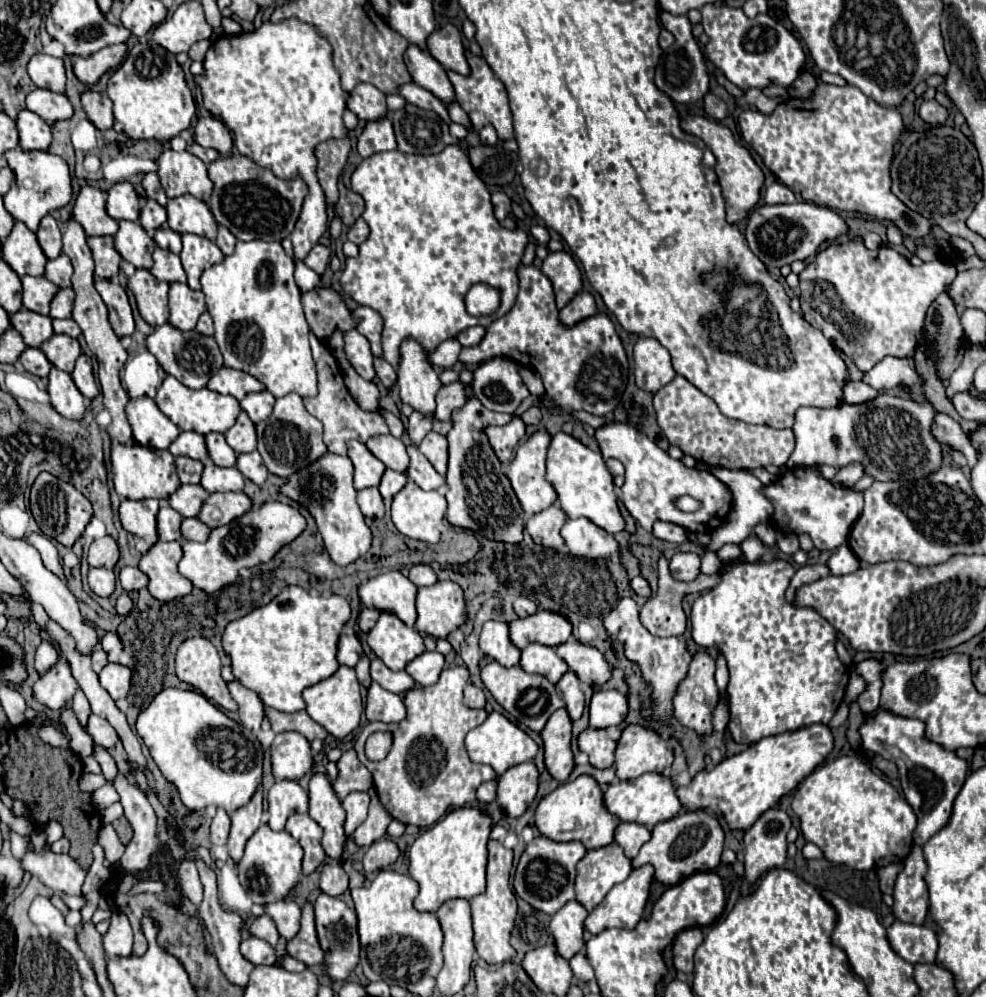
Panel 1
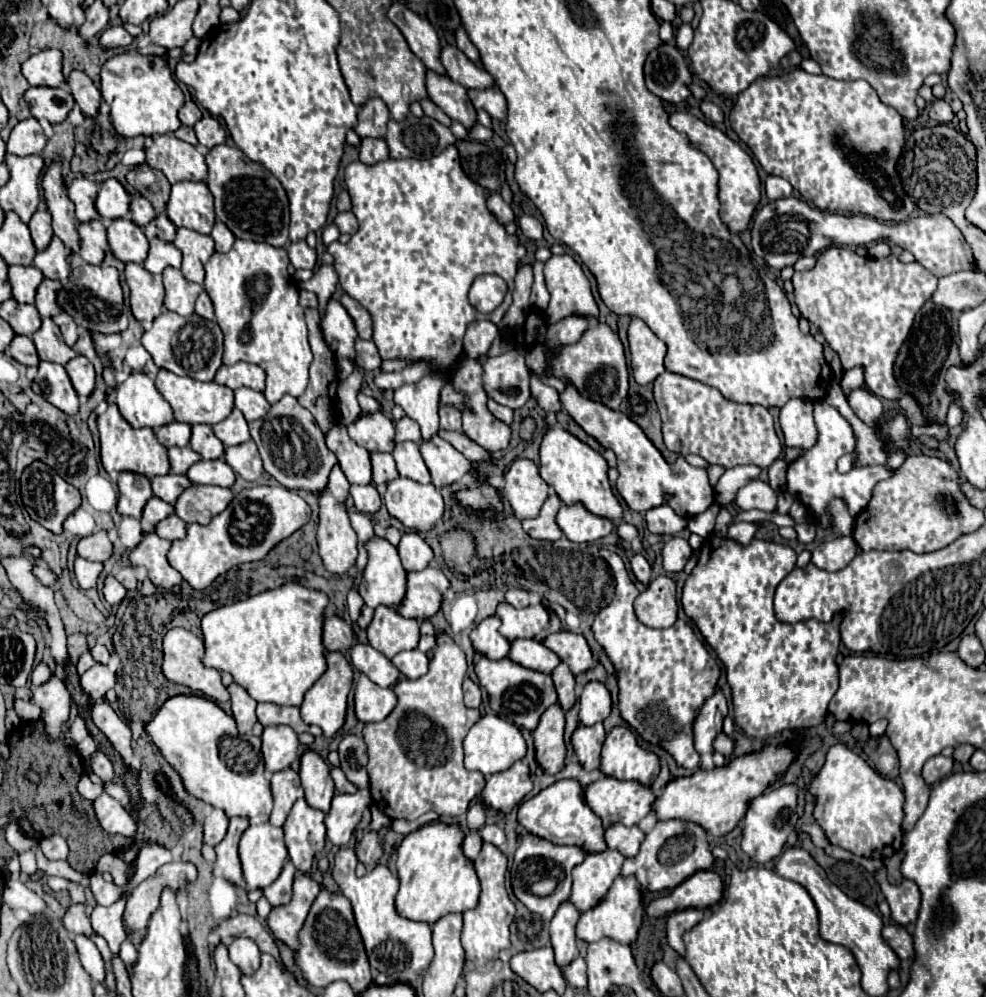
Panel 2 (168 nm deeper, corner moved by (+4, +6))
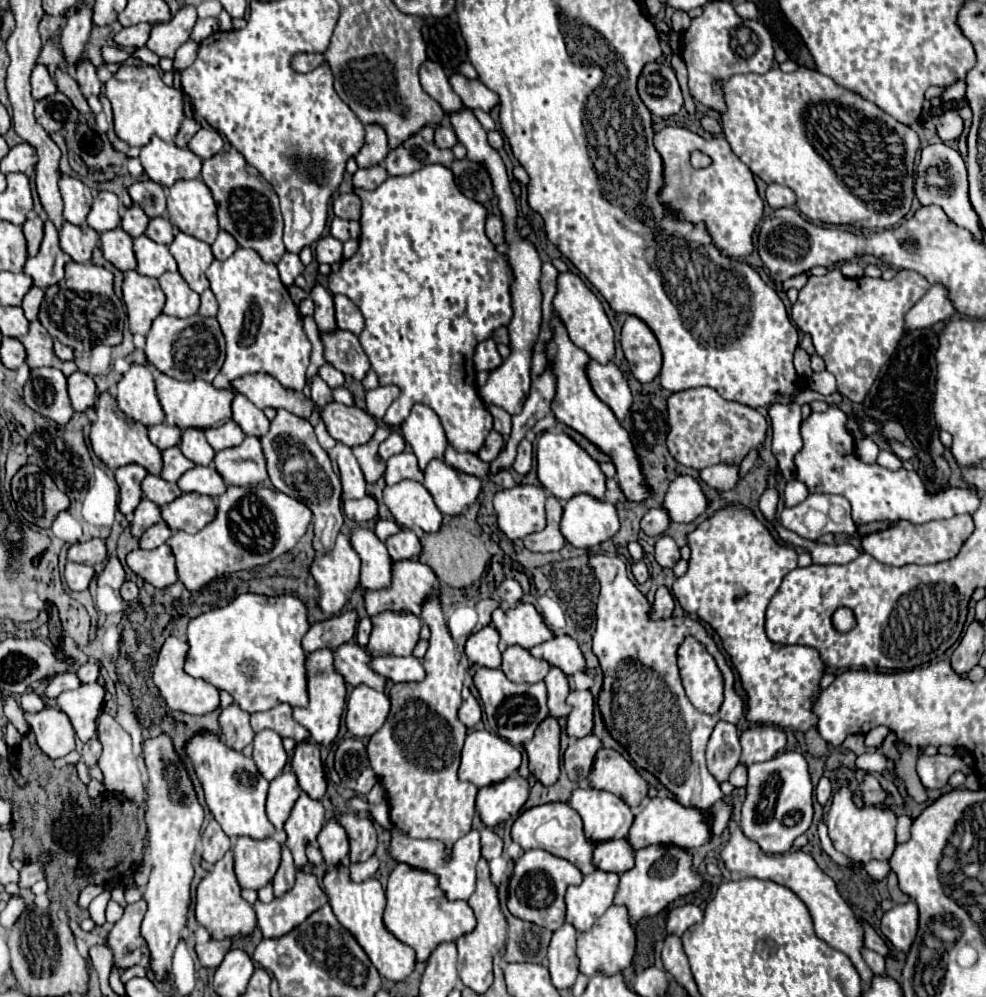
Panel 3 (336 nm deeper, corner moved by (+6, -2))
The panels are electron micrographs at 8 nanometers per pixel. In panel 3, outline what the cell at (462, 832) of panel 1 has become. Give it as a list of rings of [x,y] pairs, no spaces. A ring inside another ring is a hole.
[[[399,864],[391,872],[385,896],[387,908],[383,914],[383,924],[399,942],[415,950],[415,972],[419,974],[423,974],[427,960],[437,946],[455,942],[459,936],[469,934],[475,928],[475,914],[471,912],[467,902],[443,900],[443,892],[439,892],[435,876],[431,876],[429,872],[407,868],[407,864]]]

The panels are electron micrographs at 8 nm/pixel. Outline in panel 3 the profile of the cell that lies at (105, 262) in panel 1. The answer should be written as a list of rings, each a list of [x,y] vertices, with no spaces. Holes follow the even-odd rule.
[[[63,222],[61,230],[59,230],[59,244],[61,248],[79,262],[89,262],[91,260],[91,252],[97,246],[99,234],[89,228],[87,224],[75,226],[71,222]]]

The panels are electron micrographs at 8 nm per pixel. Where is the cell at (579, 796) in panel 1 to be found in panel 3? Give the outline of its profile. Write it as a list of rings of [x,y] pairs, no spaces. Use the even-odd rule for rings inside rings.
[[[553,802],[553,804],[541,804],[535,808],[525,810],[513,824],[511,828],[511,838],[523,848],[523,850],[545,850],[551,852],[553,856],[565,858],[571,864],[575,864],[579,868],[579,872],[583,876],[591,874],[595,868],[591,864],[591,852],[593,852],[593,844],[585,840],[583,836],[583,822],[579,820],[579,814],[565,802]]]

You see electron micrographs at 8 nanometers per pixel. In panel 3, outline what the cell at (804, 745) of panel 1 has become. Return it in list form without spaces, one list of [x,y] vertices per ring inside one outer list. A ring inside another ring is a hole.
[[[651,798],[645,802],[639,814],[635,814],[635,820],[629,828],[627,842],[633,850],[647,848],[651,844],[663,844],[663,846],[677,846],[677,848],[699,848],[701,844],[707,844],[711,840],[711,826],[707,824],[703,812],[697,808],[683,808],[673,798]]]

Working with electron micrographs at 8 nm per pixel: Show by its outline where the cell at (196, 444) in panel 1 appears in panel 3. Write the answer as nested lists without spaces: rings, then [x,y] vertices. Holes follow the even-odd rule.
[[[161,422],[161,424],[149,426],[147,430],[149,430],[149,440],[151,440],[159,450],[165,450],[165,448],[171,448],[171,446],[179,446],[181,428],[175,428],[175,426],[169,426],[169,424]]]

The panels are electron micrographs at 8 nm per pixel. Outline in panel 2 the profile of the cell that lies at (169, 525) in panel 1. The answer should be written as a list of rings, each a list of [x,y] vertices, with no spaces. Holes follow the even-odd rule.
[[[151,498],[143,510],[143,518],[141,518],[141,526],[143,532],[153,532],[155,526],[165,520],[167,516],[171,516],[175,512],[175,508],[167,502],[163,502],[161,498]]]

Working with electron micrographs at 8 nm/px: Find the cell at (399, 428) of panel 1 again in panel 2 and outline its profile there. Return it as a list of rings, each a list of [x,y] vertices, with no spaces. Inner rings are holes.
[[[359,392],[359,406],[363,412],[373,414],[373,412],[383,412],[383,404],[379,400],[375,400],[373,396],[367,396],[363,392]]]

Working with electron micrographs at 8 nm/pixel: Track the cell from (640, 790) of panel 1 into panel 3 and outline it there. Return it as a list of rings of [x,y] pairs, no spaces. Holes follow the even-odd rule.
[[[587,788],[573,790],[567,804],[583,818],[583,832],[587,842],[605,842],[625,838],[633,820],[631,808],[611,792]]]

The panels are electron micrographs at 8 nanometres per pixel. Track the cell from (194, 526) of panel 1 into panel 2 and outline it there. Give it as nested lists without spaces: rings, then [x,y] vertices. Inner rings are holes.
[[[171,514],[169,518],[165,518],[161,524],[157,524],[155,530],[161,538],[167,540],[177,540],[177,538],[185,538],[187,536],[187,522],[181,520],[177,514]]]

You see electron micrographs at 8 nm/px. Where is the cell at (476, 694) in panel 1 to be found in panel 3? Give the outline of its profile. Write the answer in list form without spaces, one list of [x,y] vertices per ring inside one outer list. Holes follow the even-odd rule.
[[[463,688],[463,702],[461,702],[461,708],[459,708],[459,720],[467,728],[473,728],[481,720],[481,706],[473,698],[473,694],[469,692],[469,688]]]

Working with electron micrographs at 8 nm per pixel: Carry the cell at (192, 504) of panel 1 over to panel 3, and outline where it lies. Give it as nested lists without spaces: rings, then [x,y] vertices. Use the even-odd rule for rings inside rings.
[[[147,474],[147,478],[141,482],[141,488],[143,488],[145,498],[155,502],[157,506],[169,504],[171,500],[181,496],[181,490],[179,490],[177,484],[165,482],[165,480],[161,480],[159,476],[153,476],[153,474]]]

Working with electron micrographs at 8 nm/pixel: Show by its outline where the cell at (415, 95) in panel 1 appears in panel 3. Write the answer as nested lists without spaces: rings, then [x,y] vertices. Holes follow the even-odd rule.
[[[439,126],[435,130],[435,146],[437,148],[449,148],[451,150],[455,144],[457,144],[457,136],[455,136],[455,132],[451,128]]]

